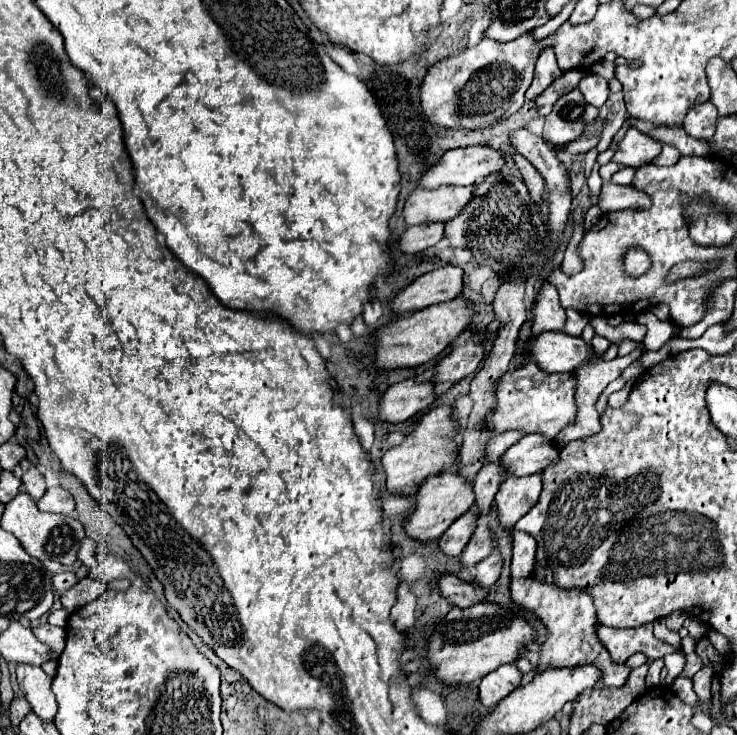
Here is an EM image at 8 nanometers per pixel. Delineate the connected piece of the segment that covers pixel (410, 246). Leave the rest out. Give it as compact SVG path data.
M433 222L433 224L419 224L407 228L407 232L399 240L399 248L405 254L417 254L423 252L429 246L435 246L445 236L445 222Z

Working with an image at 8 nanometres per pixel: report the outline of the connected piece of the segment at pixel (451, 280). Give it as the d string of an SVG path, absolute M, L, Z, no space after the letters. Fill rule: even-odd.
M443 266L429 274L417 278L391 302L397 314L407 314L411 310L423 310L437 302L449 302L463 290L463 268Z

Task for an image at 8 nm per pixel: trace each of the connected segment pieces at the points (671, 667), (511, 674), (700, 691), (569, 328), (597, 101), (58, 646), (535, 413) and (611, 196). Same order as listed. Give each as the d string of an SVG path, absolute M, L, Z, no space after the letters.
M672 653L664 656L664 664L668 670L668 674L663 681L663 684L671 686L675 678L682 672L686 659L682 653Z
M503 664L479 682L479 698L487 710L493 710L505 696L521 686L523 674L515 664Z
M703 666L691 680L693 680L693 690L697 694L699 700L703 700L705 708L703 712L708 715L707 704L709 698L711 698L711 676L713 676L713 670L709 666Z
M573 308L567 310L567 326L565 326L565 332L567 334L573 334L573 336L581 336L585 324L589 322L589 316L583 314L583 312L577 312Z
M589 74L587 78L583 78L578 84L578 89L585 96L585 100L595 108L601 108L609 96L609 82L599 74Z
M41 624L41 626L35 626L31 630L43 644L53 648L57 652L57 656L65 648L65 640L67 640L65 628L57 628L57 626L51 626L51 624Z
M529 362L517 370L509 370L497 382L497 408L487 418L487 426L495 432L519 430L525 434L539 432L553 440L565 426L573 424L577 418L577 402L575 402L575 374L549 374L537 364Z
M605 182L599 194L597 206L603 212L615 212L625 208L649 208L649 196L631 186L619 186L613 182Z

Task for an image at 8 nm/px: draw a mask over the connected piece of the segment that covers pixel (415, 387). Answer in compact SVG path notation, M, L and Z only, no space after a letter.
M415 378L403 380L391 386L381 398L379 402L381 420L387 420L391 424L405 422L413 418L419 410L431 406L435 398L437 394L433 380L423 380L423 382L417 382Z

